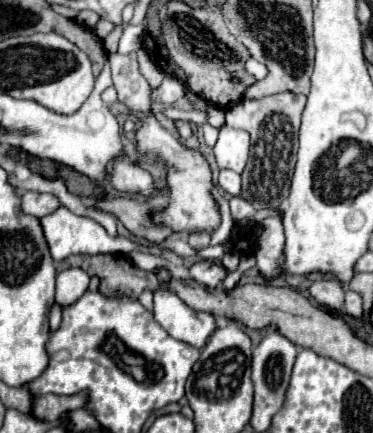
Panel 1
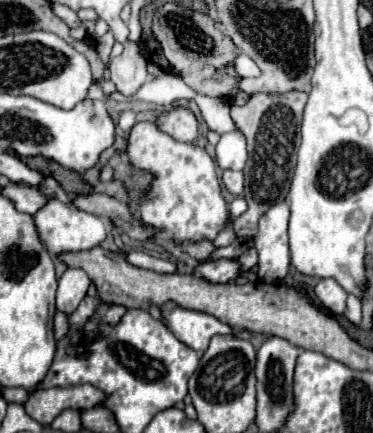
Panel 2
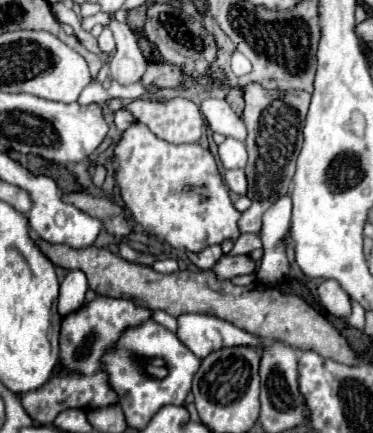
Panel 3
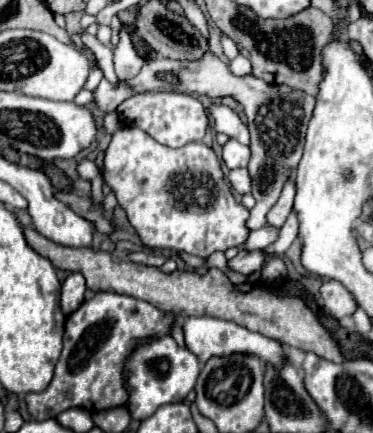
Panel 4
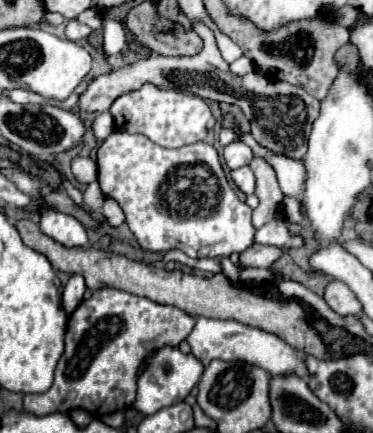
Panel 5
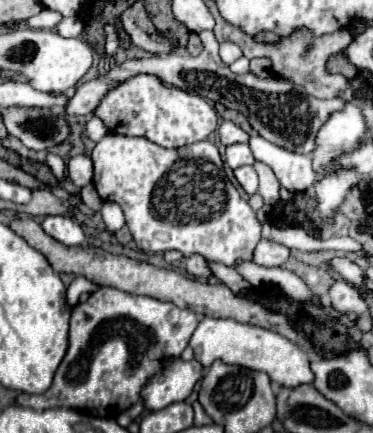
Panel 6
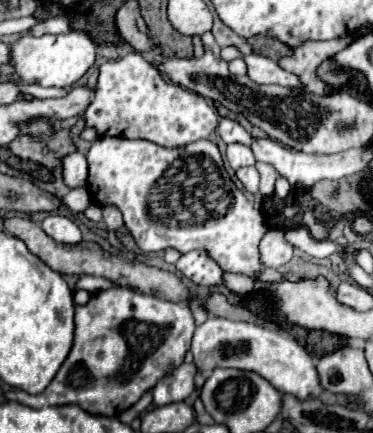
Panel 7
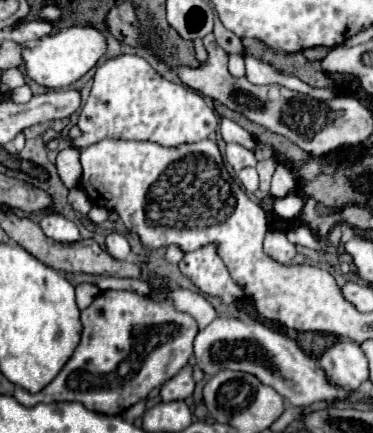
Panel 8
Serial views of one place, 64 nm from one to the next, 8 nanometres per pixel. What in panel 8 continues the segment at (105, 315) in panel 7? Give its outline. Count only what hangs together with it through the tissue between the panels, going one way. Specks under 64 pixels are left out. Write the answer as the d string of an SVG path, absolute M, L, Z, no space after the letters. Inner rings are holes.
M104 290L94 302L82 310L82 340L58 372L58 376L38 394L28 394L16 386L14 398L24 406L36 402L80 402L98 414L122 414L150 390L162 386L176 376L194 352L198 324L192 316L178 312L168 302L156 302L128 290Z

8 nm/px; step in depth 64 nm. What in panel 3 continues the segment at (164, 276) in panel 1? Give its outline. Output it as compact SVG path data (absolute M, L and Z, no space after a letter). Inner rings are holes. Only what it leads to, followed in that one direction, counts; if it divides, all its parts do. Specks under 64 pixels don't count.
M182 314L178 318L178 338L198 358L206 358L216 350L234 346L250 346L256 350L264 350L264 344L258 336L222 318L206 314Z

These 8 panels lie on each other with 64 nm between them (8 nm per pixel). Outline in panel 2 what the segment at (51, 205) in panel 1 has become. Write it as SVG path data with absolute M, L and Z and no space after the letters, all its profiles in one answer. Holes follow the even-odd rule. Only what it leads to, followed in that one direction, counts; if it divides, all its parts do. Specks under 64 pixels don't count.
M4 186L2 194L8 200L12 200L20 212L26 212L26 214L36 212L36 208L44 204L44 196L38 190L28 188L28 186Z

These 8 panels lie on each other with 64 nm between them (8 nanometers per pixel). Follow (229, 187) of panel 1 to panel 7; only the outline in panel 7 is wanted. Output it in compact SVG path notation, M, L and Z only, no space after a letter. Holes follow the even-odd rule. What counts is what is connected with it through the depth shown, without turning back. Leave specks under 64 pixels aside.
M254 166L240 168L240 170L236 172L236 176L238 176L238 180L244 184L244 188L246 188L248 192L252 192L252 194L258 192L258 170L256 170Z

